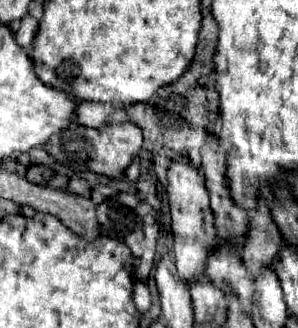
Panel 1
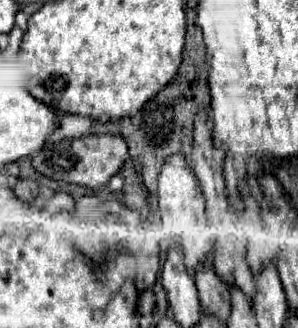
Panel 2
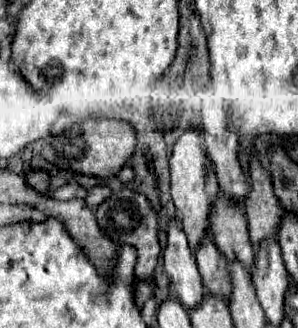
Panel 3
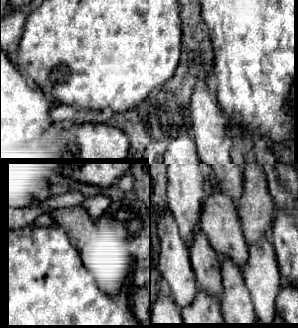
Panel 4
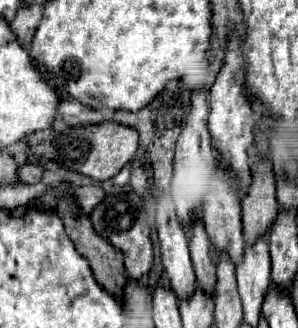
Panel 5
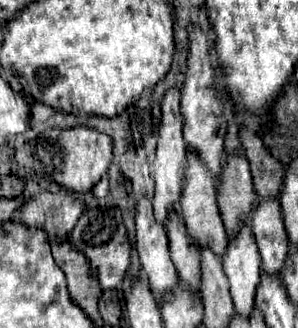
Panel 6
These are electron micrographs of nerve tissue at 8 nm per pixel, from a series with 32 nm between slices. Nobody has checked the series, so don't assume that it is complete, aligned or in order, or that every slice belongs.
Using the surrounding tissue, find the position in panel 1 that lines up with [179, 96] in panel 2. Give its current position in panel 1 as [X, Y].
[190, 89]

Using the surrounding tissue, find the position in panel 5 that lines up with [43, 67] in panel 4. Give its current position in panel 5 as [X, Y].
[58, 59]

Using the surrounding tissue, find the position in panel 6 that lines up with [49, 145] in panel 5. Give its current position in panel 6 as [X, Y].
[30, 151]

